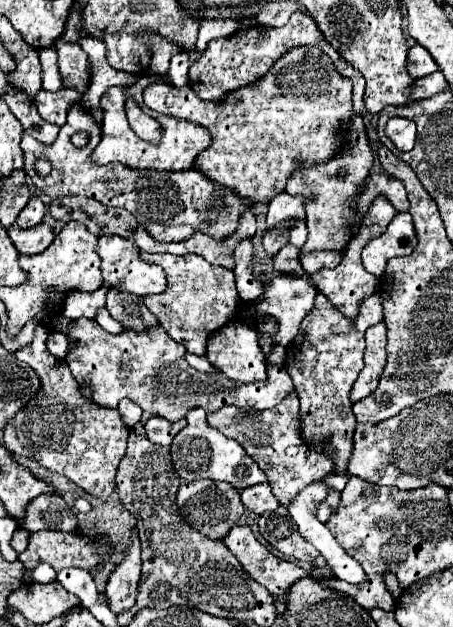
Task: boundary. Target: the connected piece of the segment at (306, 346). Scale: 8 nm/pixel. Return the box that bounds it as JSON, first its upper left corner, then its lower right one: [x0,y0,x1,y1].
[287,294,383,472]

